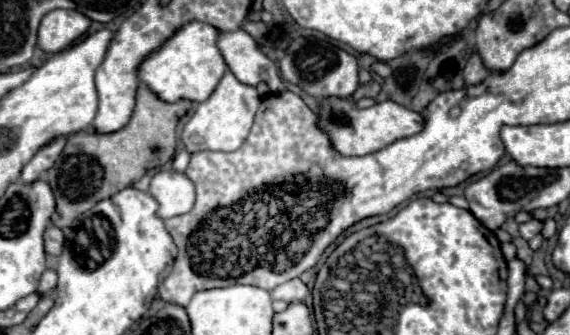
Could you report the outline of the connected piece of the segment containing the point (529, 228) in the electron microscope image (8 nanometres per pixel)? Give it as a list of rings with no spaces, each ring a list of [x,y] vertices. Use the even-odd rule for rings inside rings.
[[[533,219],[533,221],[527,221],[527,223],[519,225],[519,233],[521,233],[521,237],[523,237],[525,241],[531,241],[535,235],[541,233],[541,227],[543,227],[543,223]]]

